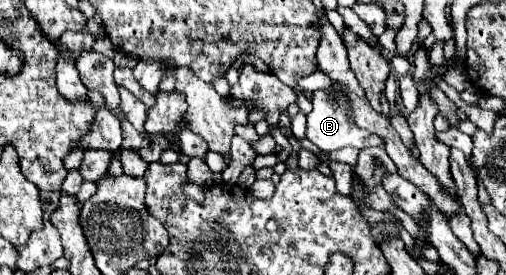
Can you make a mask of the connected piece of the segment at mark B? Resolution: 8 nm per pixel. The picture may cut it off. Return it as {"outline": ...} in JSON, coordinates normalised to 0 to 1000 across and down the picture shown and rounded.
{"outline":[[[660,316],[668,338],[668,382],[656,382],[636,331],[621,331],[617,382],[621,396],[609,418],[609,462],[605,462],[605,498],[632,542],[632,549],[668,549],[676,535],[704,535],[704,542],[723,542],[739,527],[755,527],[755,505],[747,491],[727,484],[723,469],[711,469],[696,447],[696,425],[684,411],[684,360],[676,316]]]}

